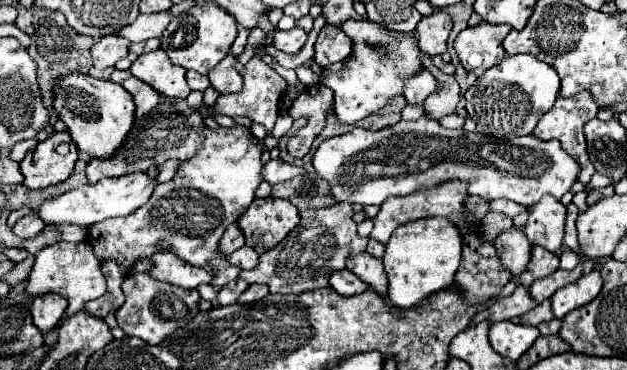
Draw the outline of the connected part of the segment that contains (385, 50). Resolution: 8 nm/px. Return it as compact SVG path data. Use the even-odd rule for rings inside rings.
M347 21L341 25L341 29L353 39L353 57L345 63L343 71L337 73L321 73L321 83L333 89L335 103L333 111L339 117L341 123L355 123L373 111L379 111L391 95L403 93L403 77L415 75L415 71L423 69L419 61L419 49L415 49L415 37L413 39L399 39L391 37L389 31L383 25L371 23L371 21ZM365 41L373 41L375 45L367 45Z

